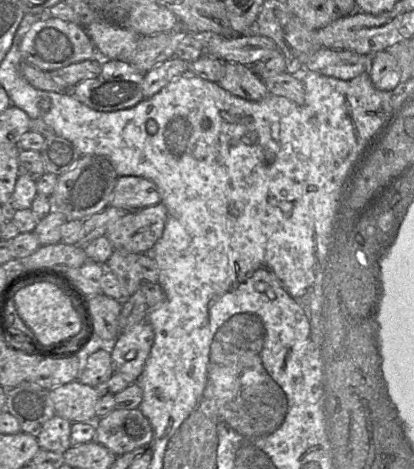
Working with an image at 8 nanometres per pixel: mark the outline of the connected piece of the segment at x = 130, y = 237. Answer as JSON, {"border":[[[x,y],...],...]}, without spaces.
{"border":[[[162,202],[139,210],[128,211],[112,224],[105,237],[113,249],[130,253],[150,253],[161,237],[167,220]]]}

